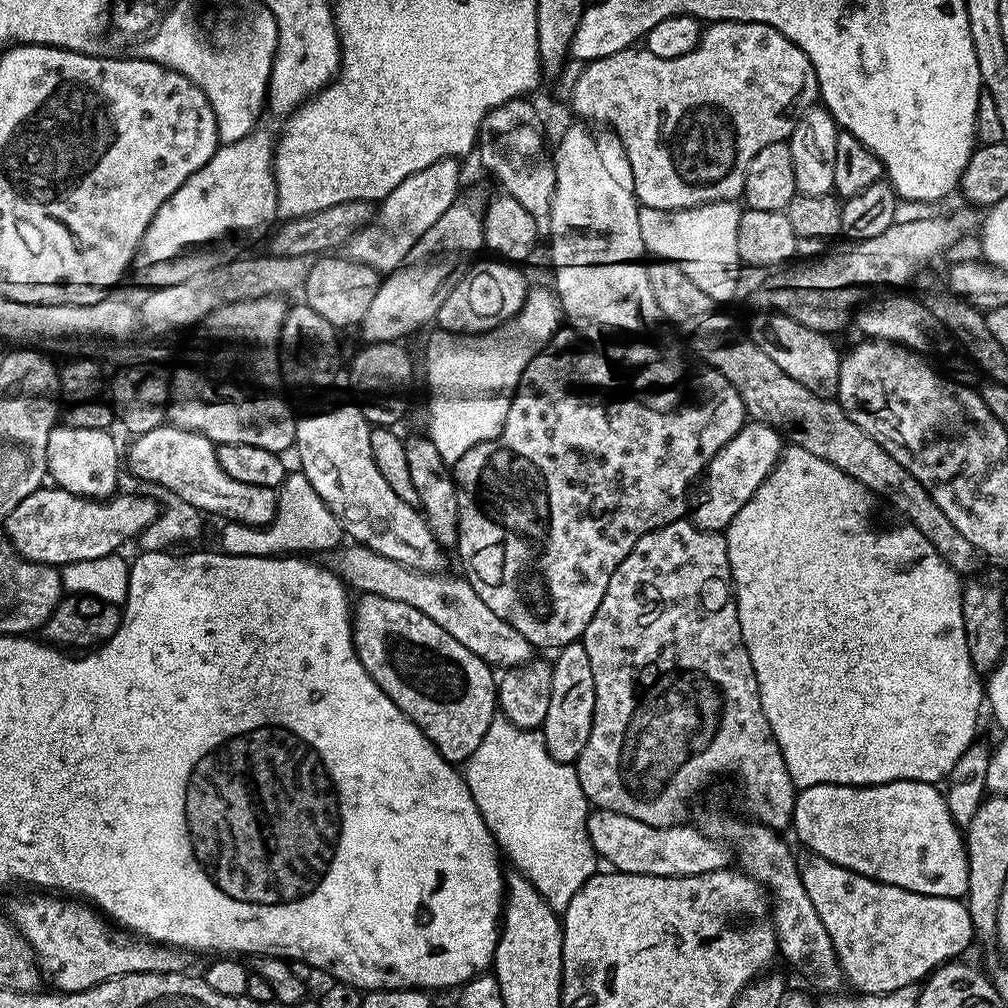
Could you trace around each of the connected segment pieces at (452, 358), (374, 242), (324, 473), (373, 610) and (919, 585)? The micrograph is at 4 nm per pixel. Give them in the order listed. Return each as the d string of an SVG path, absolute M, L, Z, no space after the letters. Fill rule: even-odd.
M551 287L529 291L522 310L493 332L456 336L440 332L428 344L429 440L438 444L445 464L455 466L474 446L492 440L502 430L522 370L543 350L562 327L560 297Z
M459 159L439 160L434 166L426 166L426 170L418 170L418 174L410 174L389 196L379 201L374 215L364 227L359 228L348 237L342 252L349 260L362 262L375 272L387 274L403 264L406 254L410 254L414 242L450 210L450 206L461 195Z
M355 403L352 404L332 404L329 408L320 408L309 416L301 415L297 419L294 452L300 455L299 471L310 478L310 486L318 490L318 498L326 502L326 506L340 520L345 533L355 543L364 544L370 550L386 554L386 558L394 558L394 562L402 562L419 572L440 572L446 556L445 549L440 547L428 529L423 515L413 505L402 502L402 498L390 490L390 482L382 478L378 466L374 466L374 453L370 450L372 428L363 411Z
M360 594L355 597L351 610L352 641L356 647L356 657L362 662L366 674L370 674L370 678L374 678L374 682L391 698L394 706L405 712L420 727L422 734L430 738L442 758L446 758L451 764L463 765L470 754L478 750L482 738L486 738L486 730L490 730L490 722L498 714L498 676L493 665L478 658L474 650L466 650L466 646L462 646L458 638L446 634L446 630L442 630L438 622L426 618L422 610L406 606L406 602L393 602L379 594Z
M788 446L781 451L780 461L772 467L772 473L754 490L754 498L734 514L734 518L728 523L726 535L728 537L728 561L732 571L732 587L736 594L736 609L738 610L738 622L742 626L742 642L744 648L750 654L750 662L754 666L754 674L758 678L758 694L762 698L762 710L766 714L766 722L770 722L770 730L782 750L782 758L786 758L786 770L790 770L790 778L796 783L797 789L818 786L819 784L855 784L867 786L869 784L889 784L895 780L917 780L927 784L939 785L951 777L958 758L977 739L976 723L980 720L980 703L985 703L985 689L982 687L981 677L978 675L975 666L970 662L970 650L966 646L966 626L962 622L962 576L955 572L930 546L930 542L917 528L913 528L907 522L900 522L897 528L888 528L881 536L876 536L876 528L868 521L868 515L872 512L873 493L854 478L850 478L838 466L826 462L826 458L818 458L818 454L810 454L810 450Z

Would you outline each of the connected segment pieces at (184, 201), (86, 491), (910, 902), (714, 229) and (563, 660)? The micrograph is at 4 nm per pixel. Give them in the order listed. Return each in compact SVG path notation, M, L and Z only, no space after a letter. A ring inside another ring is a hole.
M257 126L238 142L221 144L214 158L210 158L202 170L190 174L190 178L186 178L186 182L182 182L182 186L158 206L158 214L154 214L150 226L146 226L134 259L134 272L136 270L136 276L145 284L145 289L174 286L174 282L186 282L186 278L194 278L194 274L202 274L202 270L230 263L245 251L244 243L251 236L258 235L272 219L277 219L276 179L272 173L276 137L275 131Z
M60 422L46 438L46 466L51 483L75 496L91 500L107 500L117 491L116 479L122 472L122 452L116 449L111 431L82 430L78 426Z
M809 855L808 861L800 864L800 877L802 878L802 886L806 890L806 894L810 894L810 902L814 902L814 910L818 910L818 918L822 918L822 926L826 926L826 934L830 934L830 942L834 944L836 957L840 963L840 969L844 971L844 979L849 985L853 984L855 991L860 994L879 994L882 992L893 992L902 986L910 986L911 984L919 985L929 974L936 971L941 964L955 961L968 948L968 943L973 943L974 933L972 931L972 923L970 922L970 914L968 913L967 903L963 899L953 898L951 896L927 896L926 894L918 894L911 892L905 888L900 888L896 884L885 884L879 878L871 876L863 876L849 868L838 866L834 862L830 862L821 856Z
M723 200L722 202L710 202L709 204L703 204L702 206L694 206L693 208L683 208L677 212L671 212L670 210L654 210L653 208L641 207L640 217L638 218L638 226L642 230L642 242L644 243L645 253L649 257L658 260L672 260L678 266L682 266L682 270L690 278L690 282L696 283L706 294L710 294L710 298L714 298L716 303L724 306L727 305L727 300L732 300L736 296L736 291L740 288L740 271L742 271L742 265L738 258L738 222L740 221L740 214L742 208L737 201Z
M583 642L566 644L555 656L551 663L550 707L542 731L550 758L560 764L575 765L590 739L590 726L594 722L594 670L590 670L590 658Z

